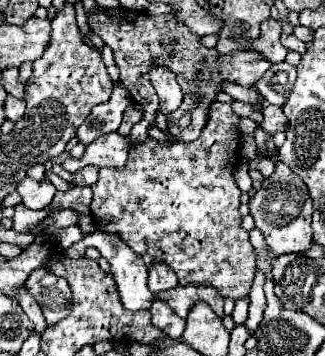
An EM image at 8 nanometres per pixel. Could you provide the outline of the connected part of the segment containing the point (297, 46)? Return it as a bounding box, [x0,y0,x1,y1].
[281,33,305,53]

